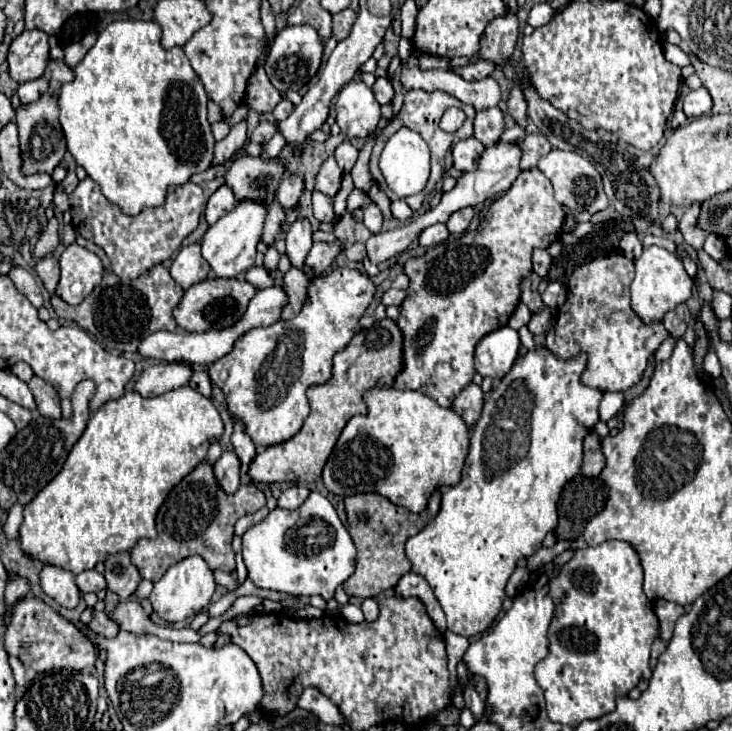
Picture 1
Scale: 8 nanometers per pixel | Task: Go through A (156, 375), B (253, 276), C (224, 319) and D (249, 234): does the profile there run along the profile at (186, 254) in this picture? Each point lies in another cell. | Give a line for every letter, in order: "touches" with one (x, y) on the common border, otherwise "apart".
A: apart
B: apart
C: touches (197, 282)
D: touches (204, 258)

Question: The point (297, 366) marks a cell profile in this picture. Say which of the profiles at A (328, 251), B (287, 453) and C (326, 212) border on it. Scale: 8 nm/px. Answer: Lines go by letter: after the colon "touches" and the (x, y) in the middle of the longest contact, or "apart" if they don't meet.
A: touches (321, 270)
B: touches (308, 399)
C: apart

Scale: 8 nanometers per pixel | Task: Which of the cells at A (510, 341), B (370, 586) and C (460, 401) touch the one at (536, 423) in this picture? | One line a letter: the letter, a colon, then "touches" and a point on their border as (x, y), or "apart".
A: touches (509, 368)
B: touches (406, 555)
C: touches (480, 411)

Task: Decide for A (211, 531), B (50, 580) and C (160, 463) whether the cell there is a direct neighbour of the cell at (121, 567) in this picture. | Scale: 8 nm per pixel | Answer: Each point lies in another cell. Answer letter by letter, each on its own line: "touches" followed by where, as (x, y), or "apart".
A: touches (135, 567)
B: apart
C: touches (116, 554)

